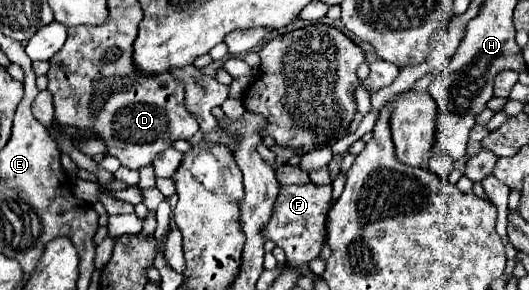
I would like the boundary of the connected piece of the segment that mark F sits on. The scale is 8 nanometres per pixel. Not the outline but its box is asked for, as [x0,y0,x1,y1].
[263,185,331,265]

